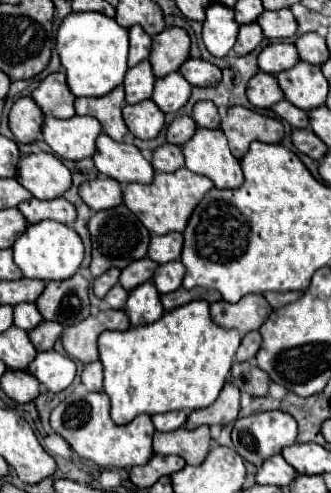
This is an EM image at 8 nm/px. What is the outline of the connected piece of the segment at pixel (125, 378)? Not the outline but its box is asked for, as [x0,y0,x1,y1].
[98,300,242,424]

